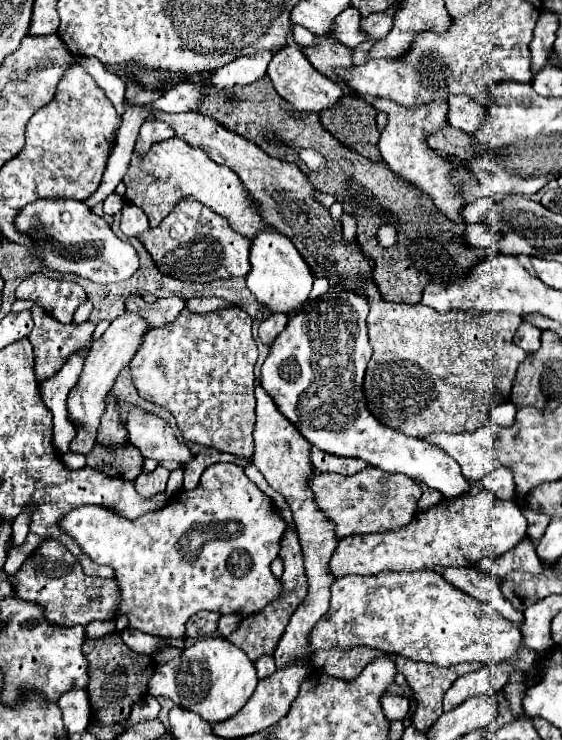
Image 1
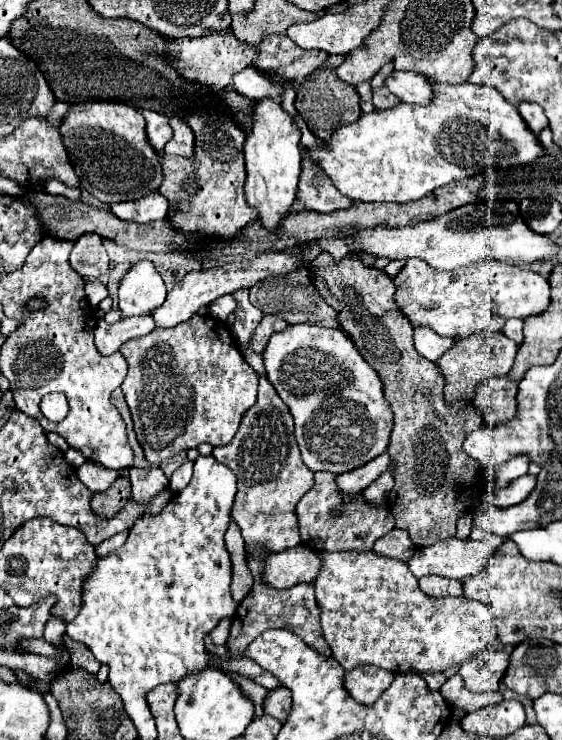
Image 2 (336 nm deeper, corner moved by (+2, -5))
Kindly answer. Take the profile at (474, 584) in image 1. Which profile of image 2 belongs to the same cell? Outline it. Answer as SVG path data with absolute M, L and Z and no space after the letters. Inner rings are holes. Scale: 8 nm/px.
M394 528L386 536L382 536L380 540L376 540L374 552L378 556L386 556L386 558L394 558L394 560L408 562L414 556L416 546L412 544L410 536L404 530Z

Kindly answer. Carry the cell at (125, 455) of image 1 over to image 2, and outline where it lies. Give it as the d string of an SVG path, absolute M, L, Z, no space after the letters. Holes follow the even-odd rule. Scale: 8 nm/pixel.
M116 478L114 484L106 492L96 492L92 496L92 510L100 516L112 516L126 504L130 498L130 480L128 478Z

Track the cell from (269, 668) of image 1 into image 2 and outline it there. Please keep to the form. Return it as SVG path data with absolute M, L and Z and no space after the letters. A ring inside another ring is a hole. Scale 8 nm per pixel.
M284 686L268 690L268 694L264 698L264 712L270 716L276 716L280 722L284 722L288 716L288 710L290 710L290 692Z

